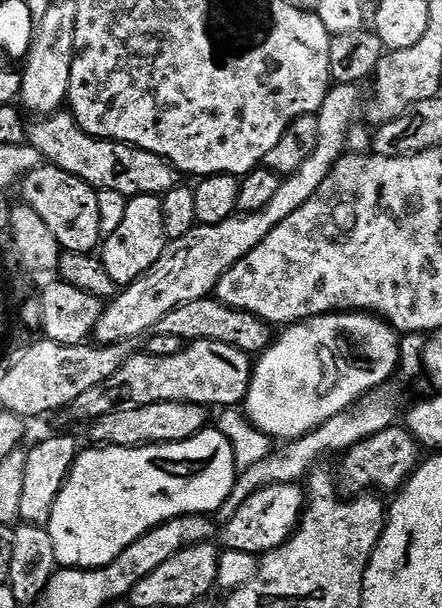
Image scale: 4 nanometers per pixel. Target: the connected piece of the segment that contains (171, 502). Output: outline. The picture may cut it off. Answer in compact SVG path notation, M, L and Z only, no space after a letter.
M215 426L204 428L203 431L198 432L197 435L185 442L147 444L143 448L84 447L76 456L73 466L67 474L67 481L63 483L61 494L57 494L57 502L53 502L53 514L46 527L49 538L53 538L53 554L56 565L59 568L103 568L109 562L113 562L113 558L117 558L117 554L121 554L121 550L125 550L125 546L137 542L137 538L141 538L150 528L155 528L158 524L165 523L166 520L172 520L178 516L202 516L218 513L221 502L225 502L225 498L229 498L235 485L237 475L236 451L237 449L229 442L229 438L225 438L225 434L221 434L218 427Z

